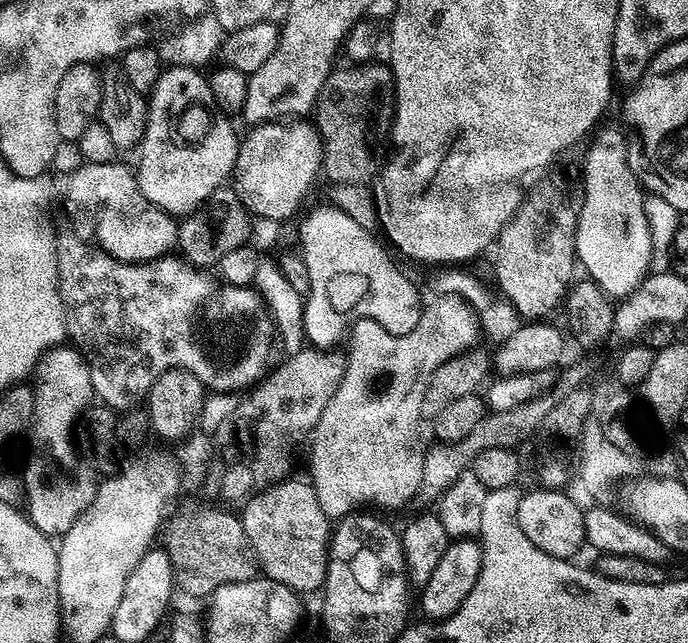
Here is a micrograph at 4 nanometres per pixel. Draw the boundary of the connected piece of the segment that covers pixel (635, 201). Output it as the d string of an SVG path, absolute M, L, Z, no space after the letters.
M601 127L595 133L596 138L592 145L588 148L588 153L584 156L584 200L579 201L580 217L578 218L578 226L576 227L576 259L581 269L585 268L587 279L593 280L597 286L606 293L607 296L613 298L623 298L629 296L636 287L644 281L644 277L649 275L650 267L648 263L652 260L652 248L654 249L654 241L652 238L652 231L648 226L648 219L644 210L644 197L646 195L645 189L642 187L640 179L630 170L630 162L628 161L628 141L625 133L619 127L604 128Z

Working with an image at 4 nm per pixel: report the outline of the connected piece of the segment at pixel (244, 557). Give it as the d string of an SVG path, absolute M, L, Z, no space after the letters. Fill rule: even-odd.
M184 508L181 512L174 512L167 517L162 528L162 550L170 558L172 578L179 591L181 588L188 596L208 598L226 583L242 582L257 575L256 558L252 555L252 547L246 538L243 519L237 513L235 516L234 513L223 512L220 508Z

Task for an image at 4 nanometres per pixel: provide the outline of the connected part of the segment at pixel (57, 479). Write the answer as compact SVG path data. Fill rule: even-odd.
M57 346L41 353L34 367L34 380L35 376L36 384L31 385L34 396L30 425L32 449L28 452L28 465L22 469L28 495L26 515L38 530L50 538L59 538L74 526L96 493L97 477L92 477L72 441L72 431L89 411L94 393L88 363L72 346Z

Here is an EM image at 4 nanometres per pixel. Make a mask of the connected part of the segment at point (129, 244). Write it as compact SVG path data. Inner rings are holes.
M113 162L110 164L84 164L78 170L74 170L72 175L67 177L66 184L68 189L64 192L64 208L68 211L68 216L72 220L77 220L82 227L88 232L93 232L95 243L106 254L110 254L119 260L125 260L127 264L143 264L146 260L156 260L159 256L169 255L177 247L178 244L178 224L177 221L169 212L164 212L158 206L154 206L154 202L150 202L142 194L142 190L136 181L135 171L131 167L127 168L126 165L120 164L121 162Z

